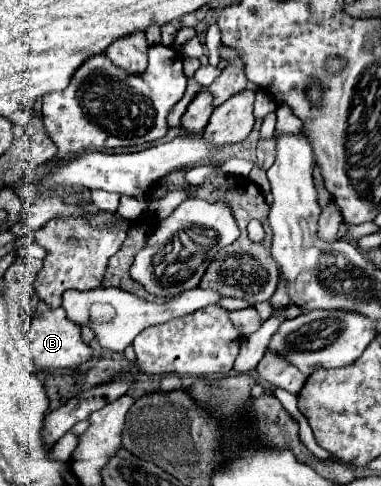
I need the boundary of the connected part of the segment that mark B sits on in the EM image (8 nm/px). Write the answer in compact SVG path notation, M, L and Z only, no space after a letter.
M49 308L43 310L39 318L33 320L31 328L25 334L29 346L31 346L31 358L39 370L47 368L71 368L71 366L81 366L93 358L93 348L83 342L81 338L81 326L73 324L63 308Z

